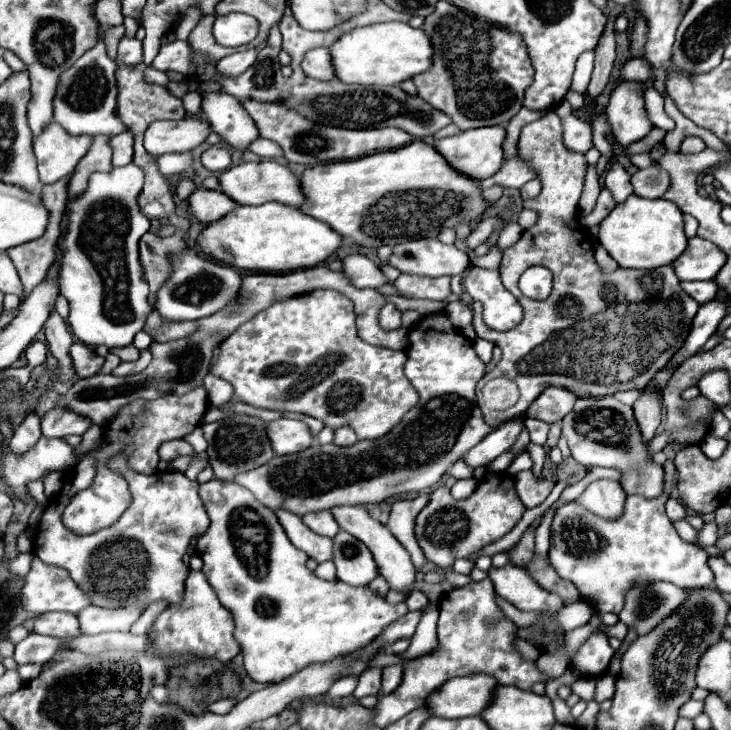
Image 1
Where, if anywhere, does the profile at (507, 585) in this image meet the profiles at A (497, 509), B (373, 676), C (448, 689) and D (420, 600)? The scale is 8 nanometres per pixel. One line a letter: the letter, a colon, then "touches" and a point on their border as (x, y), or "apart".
A: apart
B: apart
C: apart
D: apart

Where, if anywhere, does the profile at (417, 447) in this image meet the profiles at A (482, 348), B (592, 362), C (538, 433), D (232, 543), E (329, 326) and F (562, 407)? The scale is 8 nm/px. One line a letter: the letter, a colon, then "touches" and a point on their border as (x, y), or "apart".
A: touches (476, 353)
B: touches (478, 404)
C: apart
D: touches (254, 495)
E: touches (407, 410)
F: apart

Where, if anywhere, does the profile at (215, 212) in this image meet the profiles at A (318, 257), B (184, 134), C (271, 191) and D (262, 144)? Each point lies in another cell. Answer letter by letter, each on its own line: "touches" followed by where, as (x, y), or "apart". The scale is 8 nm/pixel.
A: touches (223, 216)
B: apart
C: touches (228, 196)
D: apart

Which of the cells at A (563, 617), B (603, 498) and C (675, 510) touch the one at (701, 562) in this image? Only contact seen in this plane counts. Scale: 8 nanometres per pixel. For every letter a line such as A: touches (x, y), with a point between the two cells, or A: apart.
A: touches (589, 603)
B: touches (598, 515)
C: touches (665, 511)

